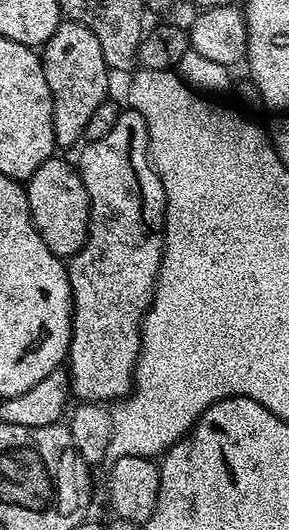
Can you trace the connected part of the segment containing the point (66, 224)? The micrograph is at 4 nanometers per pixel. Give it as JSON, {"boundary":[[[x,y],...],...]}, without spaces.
{"boundary":[[[61,156],[50,158],[24,186],[28,196],[28,208],[34,226],[40,232],[44,244],[57,258],[69,260],[84,248],[90,235],[90,201],[84,188],[84,180],[78,175],[77,165],[73,161],[65,162]]]}

